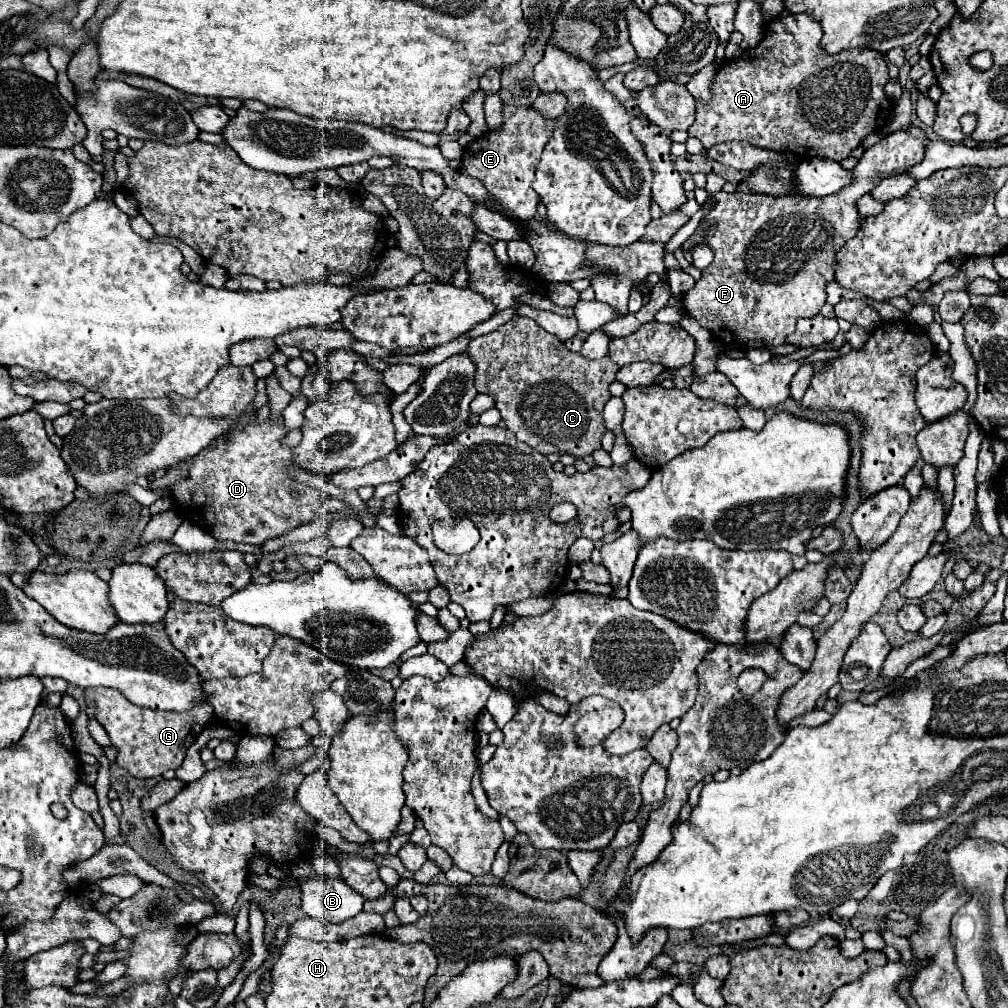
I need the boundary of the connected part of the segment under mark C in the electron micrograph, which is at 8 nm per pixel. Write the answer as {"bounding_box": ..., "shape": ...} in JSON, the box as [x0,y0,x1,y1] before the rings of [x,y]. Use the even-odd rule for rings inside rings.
{"bounding_box":[468,315,618,459],"shape":[[[516,315],[506,325],[498,327],[492,333],[480,335],[470,341],[468,355],[476,363],[476,389],[478,393],[486,393],[494,397],[496,409],[502,413],[506,427],[526,445],[536,449],[542,455],[564,455],[570,453],[578,459],[592,455],[602,447],[602,433],[606,431],[602,409],[610,399],[608,387],[616,377],[618,365],[614,365],[608,357],[590,361],[578,353],[572,353],[564,347],[564,343],[550,333],[546,333],[536,321],[528,317]]]}

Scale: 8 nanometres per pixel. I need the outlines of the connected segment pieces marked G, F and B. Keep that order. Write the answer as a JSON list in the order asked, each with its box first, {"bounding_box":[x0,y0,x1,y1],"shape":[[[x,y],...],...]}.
[{"bounding_box":[86,687,214,779],"shape":[[[106,687],[86,689],[86,697],[96,703],[96,721],[106,729],[112,747],[118,749],[116,765],[138,779],[158,777],[168,769],[178,769],[182,759],[186,757],[188,747],[208,727],[206,723],[214,715],[214,709],[208,703],[196,705],[194,709],[182,713],[136,707],[118,691]]]},{"bounding_box":[682,127,926,349],"shape":[[[912,127],[908,131],[896,131],[884,137],[874,147],[866,149],[858,165],[852,169],[854,183],[840,189],[840,193],[832,193],[828,197],[798,197],[798,195],[784,195],[784,197],[768,197],[768,195],[754,195],[754,193],[714,193],[716,205],[704,217],[706,225],[706,245],[716,253],[714,261],[702,271],[702,279],[682,297],[686,313],[694,317],[704,329],[708,329],[714,339],[724,349],[770,349],[784,345],[786,335],[794,333],[796,321],[800,317],[818,315],[822,305],[826,303],[826,283],[834,279],[834,265],[838,249],[856,235],[860,229],[860,213],[856,209],[856,201],[870,193],[882,179],[906,173],[912,165],[918,165],[924,157],[924,143],[926,135]]]},{"bounding_box":[300,877,364,923],"shape":[[[336,877],[302,881],[300,889],[302,889],[302,911],[308,917],[314,917],[322,923],[344,923],[346,919],[356,917],[362,911],[362,905],[364,905],[364,897],[360,897],[342,879],[336,879]]]}]

